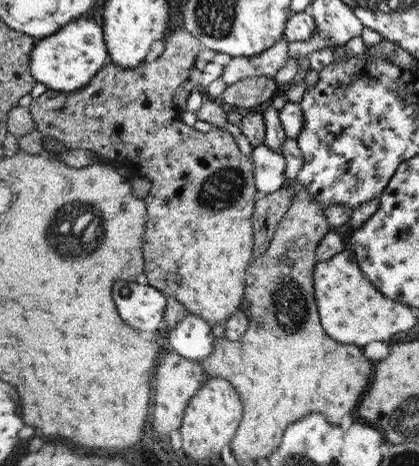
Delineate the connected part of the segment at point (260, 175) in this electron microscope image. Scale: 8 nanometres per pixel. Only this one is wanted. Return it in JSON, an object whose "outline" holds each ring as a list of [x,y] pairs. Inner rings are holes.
{"outline":[[[263,143],[253,148],[252,157],[255,161],[256,185],[262,195],[289,185],[285,174],[285,157],[281,153],[272,151]]]}

